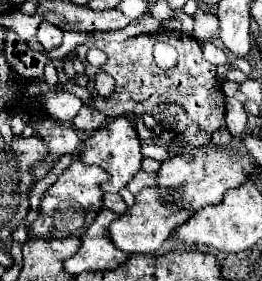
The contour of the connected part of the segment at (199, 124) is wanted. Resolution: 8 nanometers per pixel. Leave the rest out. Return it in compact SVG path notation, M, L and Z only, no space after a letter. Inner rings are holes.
M168 32L168 34L140 34L122 44L112 46L108 50L108 62L98 72L108 72L116 80L114 94L125 96L123 114L154 116L166 130L174 130L182 144L194 148L208 144L212 132L224 126L224 110L226 110L226 96L220 90L216 80L216 66L210 64L204 54L202 46L196 38L182 34L182 32ZM158 40L166 40L178 50L178 64L170 70L162 70L156 66L152 56L152 46Z

